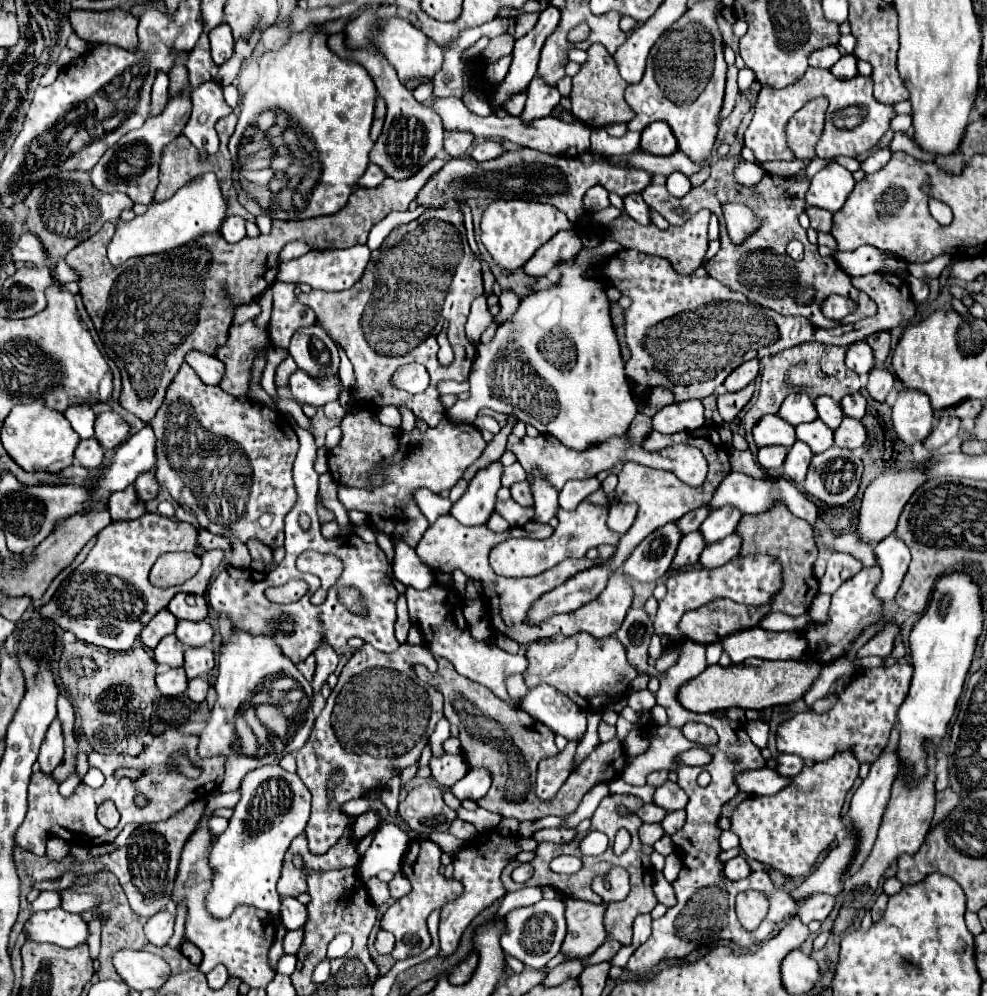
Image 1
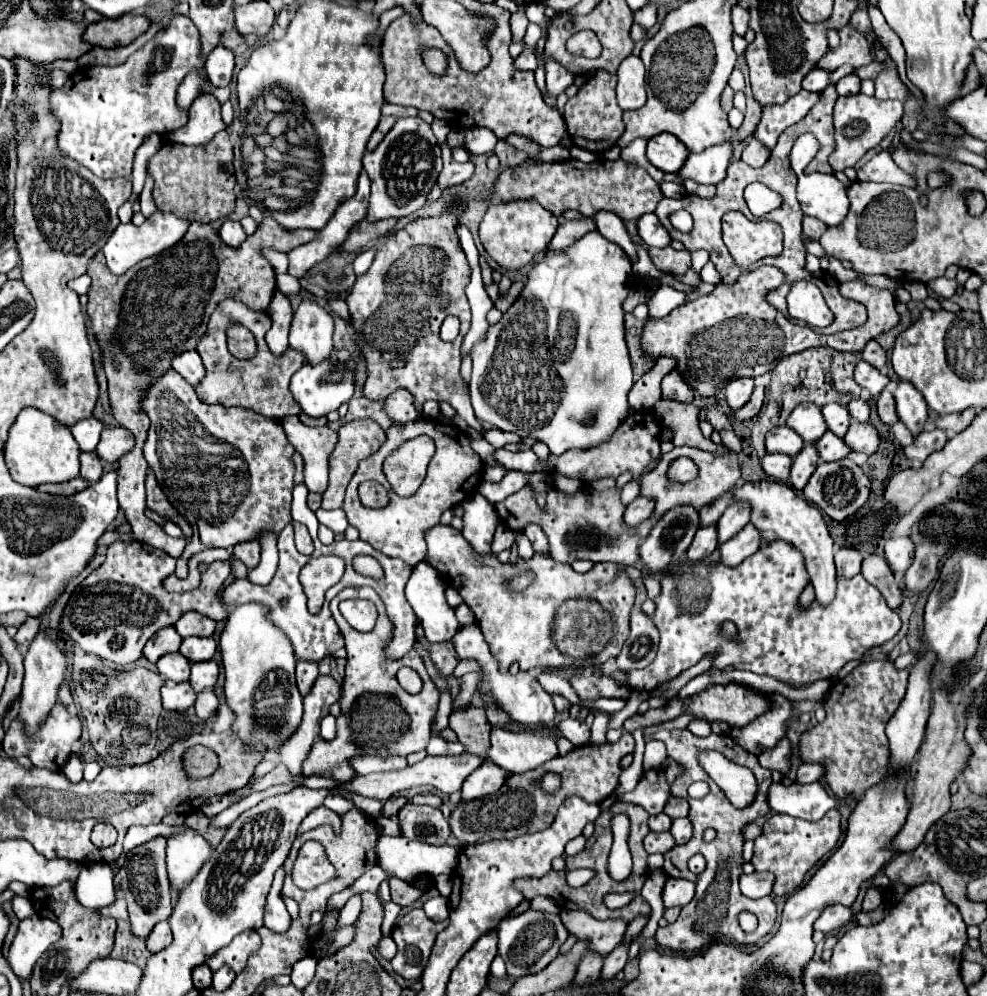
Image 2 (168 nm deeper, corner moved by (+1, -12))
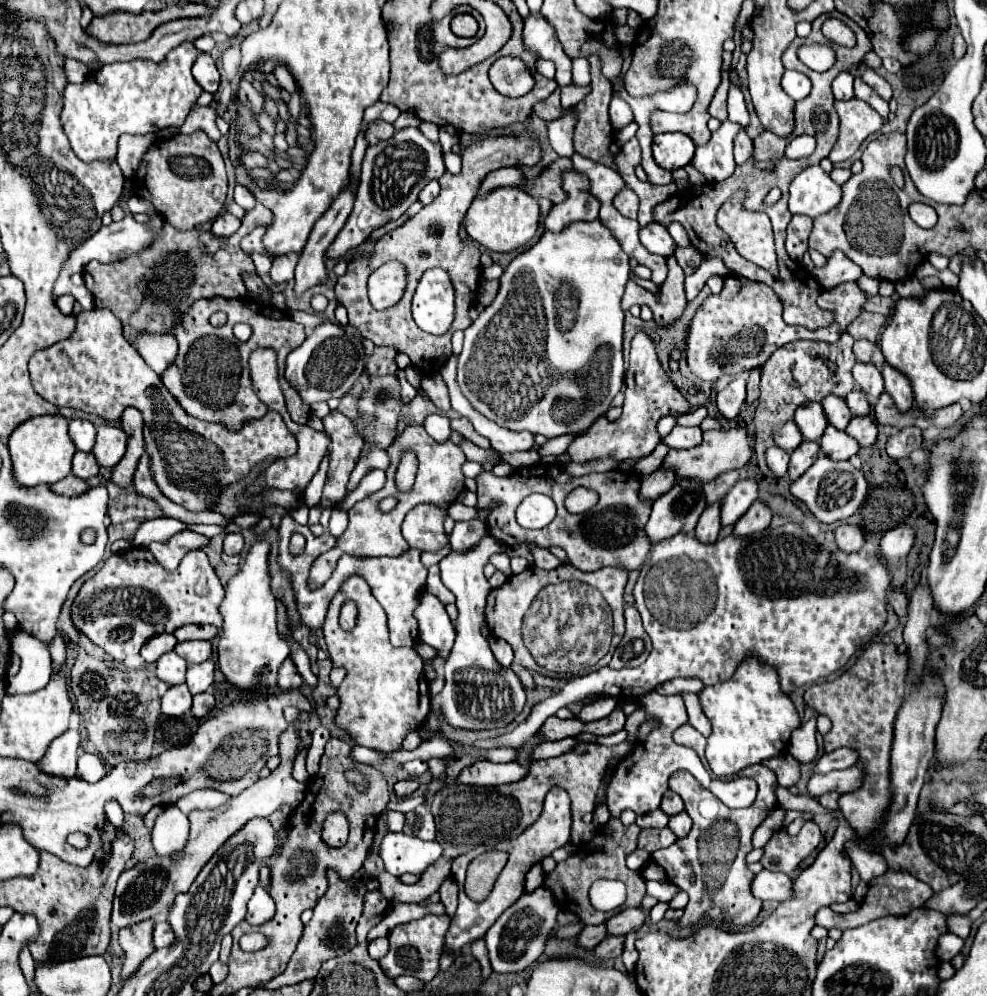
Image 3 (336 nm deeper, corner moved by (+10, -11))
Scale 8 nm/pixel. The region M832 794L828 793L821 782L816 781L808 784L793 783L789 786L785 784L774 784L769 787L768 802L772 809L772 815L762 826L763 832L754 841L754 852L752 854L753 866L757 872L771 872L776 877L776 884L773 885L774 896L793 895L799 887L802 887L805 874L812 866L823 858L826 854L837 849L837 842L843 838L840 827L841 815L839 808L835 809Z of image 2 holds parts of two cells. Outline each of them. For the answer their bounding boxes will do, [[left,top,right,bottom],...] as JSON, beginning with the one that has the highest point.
[[768,781,835,822],[753,809,843,896]]

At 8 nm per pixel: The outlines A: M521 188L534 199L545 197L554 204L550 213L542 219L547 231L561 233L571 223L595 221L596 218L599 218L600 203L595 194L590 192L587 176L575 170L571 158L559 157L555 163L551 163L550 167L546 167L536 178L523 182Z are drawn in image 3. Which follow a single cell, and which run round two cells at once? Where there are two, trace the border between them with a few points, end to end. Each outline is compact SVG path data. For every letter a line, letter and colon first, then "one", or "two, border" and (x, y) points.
A: two, border (574, 170), (566, 171), (562, 175), (562, 185), (567, 196), (561, 202), (554, 204)

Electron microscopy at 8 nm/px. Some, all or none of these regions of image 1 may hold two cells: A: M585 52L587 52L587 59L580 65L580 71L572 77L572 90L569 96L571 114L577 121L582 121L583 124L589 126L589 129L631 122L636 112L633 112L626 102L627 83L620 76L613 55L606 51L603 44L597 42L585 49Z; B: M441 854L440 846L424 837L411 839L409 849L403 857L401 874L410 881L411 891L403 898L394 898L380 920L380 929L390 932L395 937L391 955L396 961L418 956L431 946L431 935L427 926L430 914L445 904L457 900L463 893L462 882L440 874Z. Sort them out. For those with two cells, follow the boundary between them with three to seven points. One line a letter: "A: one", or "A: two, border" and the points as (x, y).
A: one
B: one

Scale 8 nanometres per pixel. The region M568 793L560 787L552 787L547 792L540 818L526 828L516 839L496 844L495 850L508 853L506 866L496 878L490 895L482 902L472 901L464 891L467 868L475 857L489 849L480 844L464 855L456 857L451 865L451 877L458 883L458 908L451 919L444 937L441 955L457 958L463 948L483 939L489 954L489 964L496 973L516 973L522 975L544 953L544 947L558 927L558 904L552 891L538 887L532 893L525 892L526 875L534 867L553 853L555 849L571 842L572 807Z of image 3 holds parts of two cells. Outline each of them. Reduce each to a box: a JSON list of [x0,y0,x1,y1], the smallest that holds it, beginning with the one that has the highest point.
[[441,787,572,958],[483,887,559,975]]

